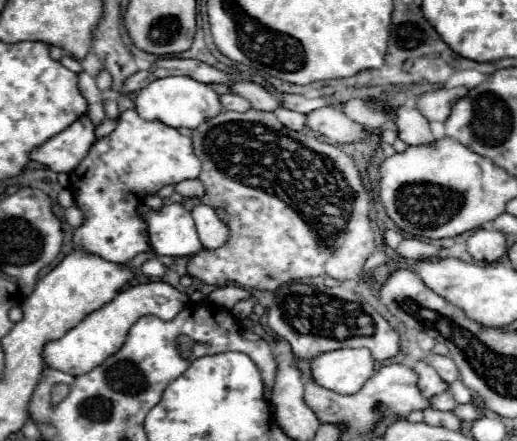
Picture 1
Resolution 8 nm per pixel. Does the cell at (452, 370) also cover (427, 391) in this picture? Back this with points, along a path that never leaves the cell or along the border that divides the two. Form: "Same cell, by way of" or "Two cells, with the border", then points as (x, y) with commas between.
Two cells, with the border (421, 358), (423, 362), (426, 362), (428, 365), (431, 365), (437, 371), (437, 374), (440, 375), (440, 377), (444, 379), (446, 383), (450, 384)

